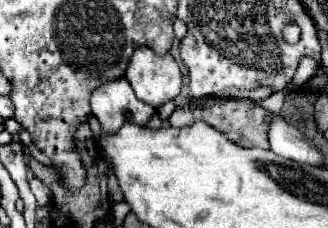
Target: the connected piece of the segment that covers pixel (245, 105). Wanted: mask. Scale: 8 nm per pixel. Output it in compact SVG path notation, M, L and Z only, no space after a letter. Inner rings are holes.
M206 100L206 106L196 108L196 106L186 106L186 108L178 108L172 112L170 116L170 124L172 126L190 126L196 120L202 120L210 126L214 126L216 130L222 130L222 134L226 134L226 138L230 138L230 142L236 142L240 146L248 146L250 140L256 140L256 146L260 148L268 148L268 126L273 113L262 107L262 123L255 121L261 116L261 107L251 100L224 100L224 102L212 102Z

